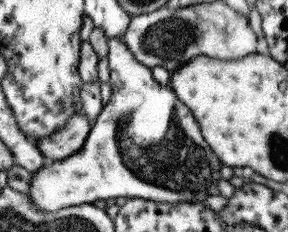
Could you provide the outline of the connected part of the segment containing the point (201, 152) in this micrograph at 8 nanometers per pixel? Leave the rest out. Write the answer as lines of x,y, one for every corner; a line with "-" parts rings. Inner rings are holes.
119,35
118,37
108,37
107,46
107,61
109,67
108,83
110,86
110,96
108,101
104,106
102,106
100,113
98,113
97,120
94,121
88,135
85,137
85,142
76,153
65,157
63,160
48,162
38,168
35,172
31,173
30,186
27,193
29,201
33,203
33,206
36,209
43,211
44,213
52,213
53,211
57,212
59,209
64,209
72,205
92,204
96,199
105,200
109,197
125,197
126,199
140,198
143,200
163,202
200,202
201,204
206,205
204,198
207,195
218,195
218,191
216,191
216,181
220,179
220,177
218,177
220,160
216,155
214,155
213,151
208,149
208,145
202,141
199,125
192,116
192,113
190,113
190,108
186,107
181,101
178,101
178,98
168,86
158,85
156,81
153,80
150,68
142,65
139,61
134,59
132,53
128,51
127,45
124,45
122,35

